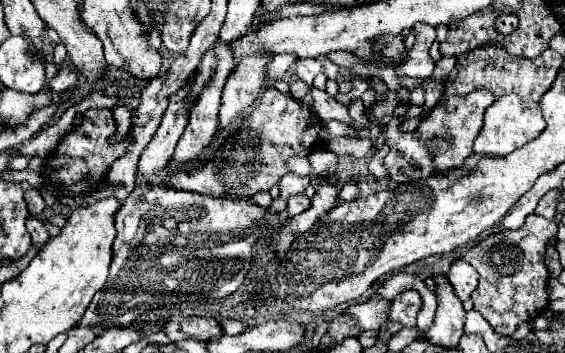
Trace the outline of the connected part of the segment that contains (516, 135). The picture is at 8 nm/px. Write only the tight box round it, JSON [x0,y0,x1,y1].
[474,94,546,156]

